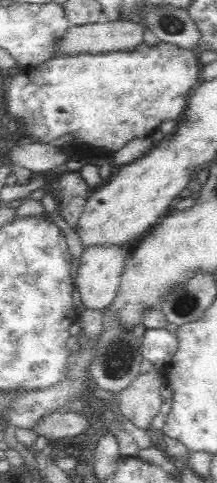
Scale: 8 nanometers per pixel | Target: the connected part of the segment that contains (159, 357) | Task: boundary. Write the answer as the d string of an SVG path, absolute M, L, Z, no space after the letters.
M162 328L146 329L141 339L141 357L152 362L157 370L165 369L178 349L176 333Z

